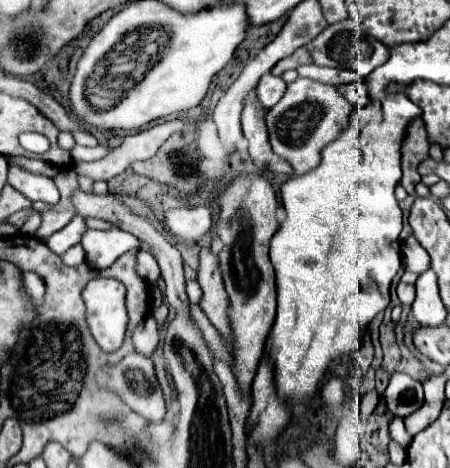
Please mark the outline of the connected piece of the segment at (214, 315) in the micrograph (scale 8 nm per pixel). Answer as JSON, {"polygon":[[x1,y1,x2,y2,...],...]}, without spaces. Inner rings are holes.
{"polygon":[[210,248,200,250,200,270,198,270,198,284,202,288,202,300,200,308,208,316,208,320,214,324,214,328,230,342,230,326,226,318,228,310,228,296,222,284,222,272,218,264,218,254]]}

